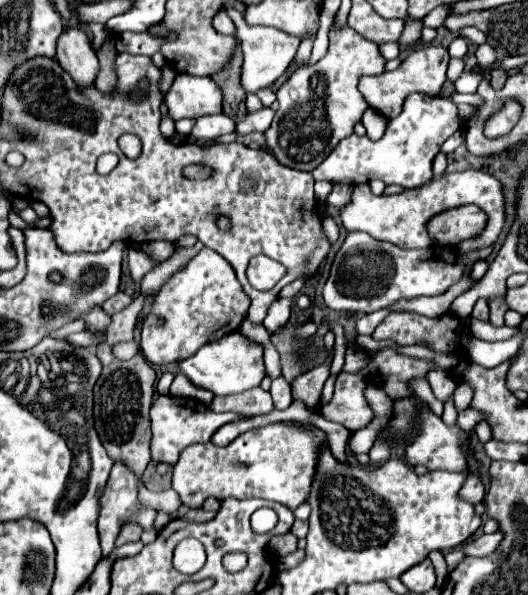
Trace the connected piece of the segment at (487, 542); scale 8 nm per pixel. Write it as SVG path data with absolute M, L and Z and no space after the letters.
M494 532L494 534L482 534L480 538L476 540L470 540L468 544L462 546L462 552L466 556L476 556L476 558L482 558L482 556L488 556L496 550L496 546L500 544L502 540L502 534L500 532Z

